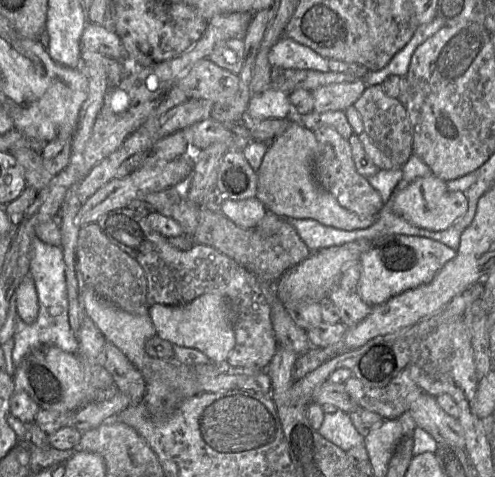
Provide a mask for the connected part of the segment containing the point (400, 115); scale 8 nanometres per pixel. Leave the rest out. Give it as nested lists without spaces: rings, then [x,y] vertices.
[[[371,85],[366,87],[353,107],[359,113],[364,132],[397,167],[401,167],[413,153],[412,132],[405,105],[397,98],[387,96],[381,85]]]

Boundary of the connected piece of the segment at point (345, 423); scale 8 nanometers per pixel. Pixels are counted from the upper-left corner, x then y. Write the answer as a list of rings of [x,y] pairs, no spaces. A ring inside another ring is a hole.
[[[342,410],[324,413],[323,423],[318,433],[344,452],[354,446],[364,444],[365,439],[353,425],[349,413]]]

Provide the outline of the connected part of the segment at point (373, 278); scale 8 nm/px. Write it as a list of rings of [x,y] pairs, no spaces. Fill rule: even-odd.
[[[402,234],[378,236],[370,240],[369,247],[359,259],[359,294],[370,306],[382,304],[395,295],[430,282],[455,255],[456,251],[452,248],[427,237]]]

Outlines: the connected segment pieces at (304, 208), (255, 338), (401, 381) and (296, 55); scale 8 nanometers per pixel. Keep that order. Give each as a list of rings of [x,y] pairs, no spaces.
[[[293,118],[285,132],[268,144],[257,173],[257,195],[266,210],[281,218],[313,219],[341,230],[355,230],[371,226],[376,217],[363,218],[342,207],[336,198],[317,185],[313,164],[320,154],[320,145],[313,130],[306,129]]]
[[[122,208],[106,213],[97,221],[97,224],[113,244],[128,253],[142,266],[147,278],[149,307],[154,304],[182,305],[206,293],[220,293],[226,301],[227,317],[235,333],[235,346],[228,356],[227,363],[232,367],[265,369],[278,345],[271,322],[271,308],[262,291],[259,279],[238,262],[211,246],[195,243],[187,251],[173,247],[168,238],[150,227],[146,215],[129,208]]]
[[[408,369],[402,370],[388,385],[379,388],[366,386],[352,376],[345,383],[351,399],[360,409],[381,415],[385,420],[398,419],[423,393],[411,379]]]
[[[281,37],[272,46],[268,59],[272,67],[329,72],[328,59],[287,37]]]

